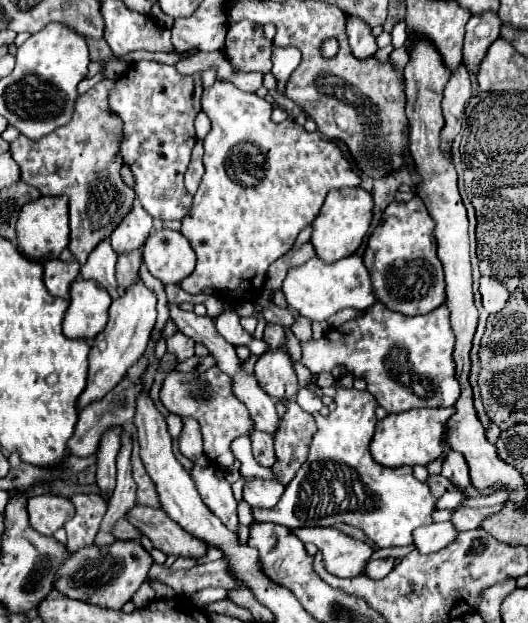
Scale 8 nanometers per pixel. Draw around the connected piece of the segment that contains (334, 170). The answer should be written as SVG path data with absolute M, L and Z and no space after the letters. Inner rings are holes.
M217 78L213 86L205 88L203 112L207 112L207 116L213 122L211 132L203 140L205 174L193 198L193 206L183 218L183 226L181 226L181 234L189 238L197 254L197 266L193 274L181 282L181 288L193 296L203 294L207 288L211 288L213 292L217 292L229 302L235 302L235 304L253 302L263 292L269 264L293 248L297 234L321 210L321 204L327 192L331 188L359 186L361 178L353 172L343 150L333 140L325 138L321 132L307 132L303 126L299 126L293 120L285 120L281 124L271 122L271 104L253 92L239 90L233 82ZM245 144L255 146L253 152L259 152L265 158L265 164L261 164L263 170L255 172L255 178L249 176L255 164L245 162L245 150L243 150ZM239 154L241 154L243 170L235 168L233 164L233 158Z

